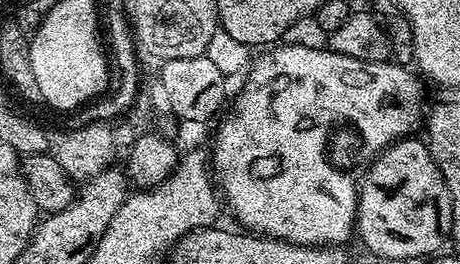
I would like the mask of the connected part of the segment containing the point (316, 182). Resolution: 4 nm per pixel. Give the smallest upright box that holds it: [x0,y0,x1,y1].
[212,44,424,246]

